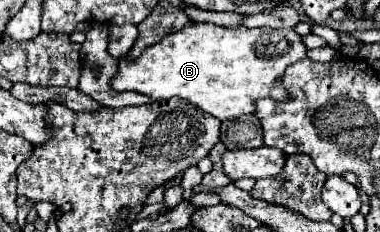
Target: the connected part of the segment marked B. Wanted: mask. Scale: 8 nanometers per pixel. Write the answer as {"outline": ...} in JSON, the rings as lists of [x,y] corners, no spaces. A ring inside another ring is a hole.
{"outline":[[[189,23],[181,31],[165,35],[157,45],[147,47],[137,59],[129,61],[127,57],[119,59],[119,69],[111,79],[115,91],[137,91],[155,101],[181,97],[199,107],[201,111],[217,117],[219,121],[237,119],[239,115],[255,113],[255,101],[263,97],[287,99],[287,91],[277,81],[287,65],[305,57],[305,45],[293,29],[247,29],[247,27],[217,27],[213,23]]]}

